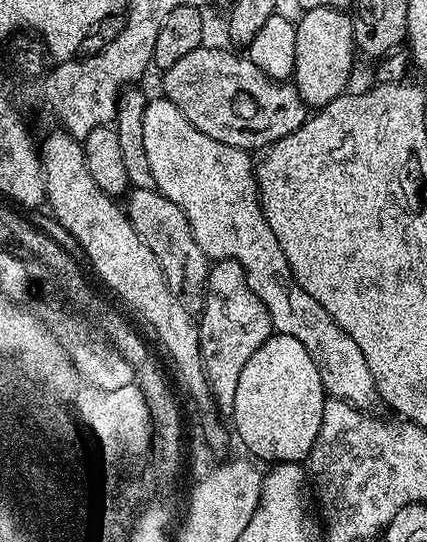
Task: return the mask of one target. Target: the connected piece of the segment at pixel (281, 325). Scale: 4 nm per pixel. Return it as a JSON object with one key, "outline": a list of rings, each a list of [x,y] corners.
{"outline":[[[160,95],[158,99],[149,100],[146,116],[142,119],[142,143],[146,147],[146,159],[150,163],[150,171],[154,171],[154,183],[170,203],[178,203],[190,223],[190,231],[194,231],[194,240],[202,247],[204,254],[213,262],[236,261],[246,271],[246,279],[250,283],[250,291],[262,299],[266,311],[272,320],[272,328],[282,335],[290,335],[290,339],[298,339],[306,351],[314,359],[324,384],[325,394],[329,398],[344,401],[356,409],[375,410],[378,405],[376,380],[366,367],[366,355],[362,355],[358,343],[330,319],[328,312],[294,279],[290,271],[290,263],[286,263],[286,255],[282,255],[282,247],[278,239],[274,239],[274,231],[270,231],[270,223],[266,223],[264,212],[260,206],[260,189],[256,186],[254,161],[247,152],[238,147],[218,143],[210,136],[198,131],[186,115],[168,98]]]}

